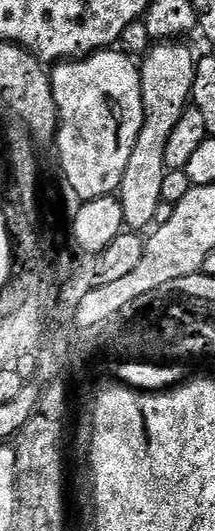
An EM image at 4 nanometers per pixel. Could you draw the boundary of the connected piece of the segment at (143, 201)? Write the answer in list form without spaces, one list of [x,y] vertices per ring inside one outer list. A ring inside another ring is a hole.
[[[159,42],[151,46],[140,63],[144,121],[116,192],[116,198],[124,209],[126,227],[135,233],[141,232],[141,227],[149,228],[155,222],[154,214],[164,207],[161,197],[161,185],[167,173],[164,149],[168,149],[168,137],[172,137],[172,129],[176,129],[176,121],[180,121],[194,93],[196,55],[182,43],[184,42]]]

